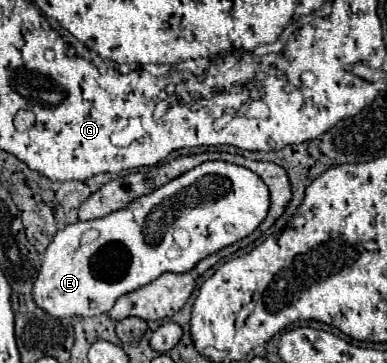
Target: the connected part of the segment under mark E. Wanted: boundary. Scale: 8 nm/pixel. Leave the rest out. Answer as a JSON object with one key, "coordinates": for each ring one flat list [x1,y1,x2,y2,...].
{"coordinates":[[206,161,160,189,134,199,120,211,92,221,78,221,58,231,44,253,44,261,32,289,34,301,52,317,60,319,108,313,124,293,152,283,166,271,186,273,194,269,200,259,250,235,264,221,268,205,268,187,256,173,226,161]]}

